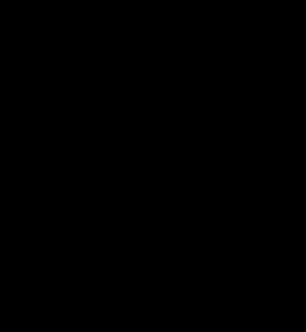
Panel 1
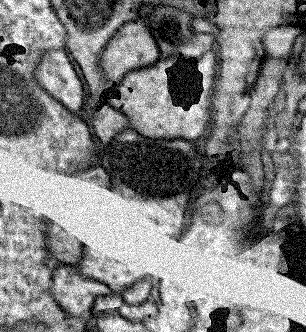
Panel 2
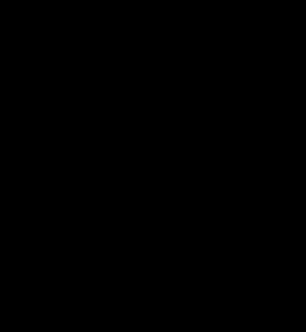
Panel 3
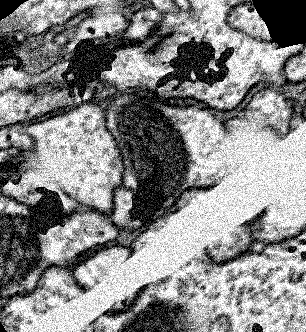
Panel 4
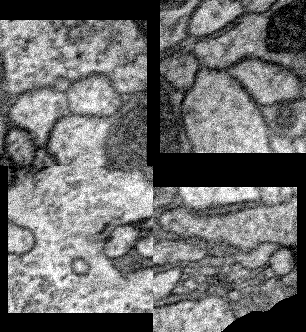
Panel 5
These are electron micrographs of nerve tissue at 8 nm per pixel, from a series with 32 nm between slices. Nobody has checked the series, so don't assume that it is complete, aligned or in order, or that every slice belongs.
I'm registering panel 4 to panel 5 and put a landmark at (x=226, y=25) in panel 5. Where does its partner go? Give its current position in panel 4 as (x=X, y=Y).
(x=89, y=256)

